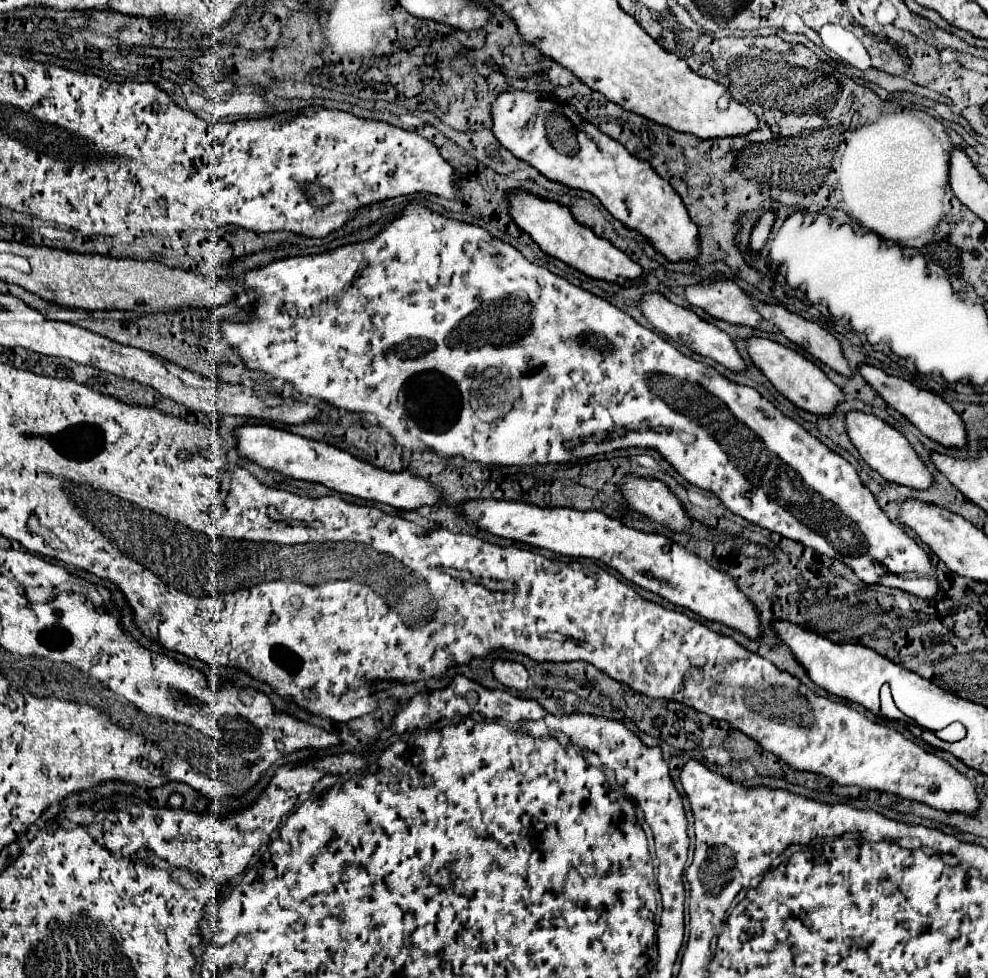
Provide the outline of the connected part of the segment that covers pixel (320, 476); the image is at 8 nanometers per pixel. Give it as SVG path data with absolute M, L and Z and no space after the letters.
M238 425L234 427L234 441L236 441L238 453L244 459L292 479L322 483L328 489L338 493L348 493L360 499L386 503L396 509L418 509L422 505L440 503L440 491L428 481L420 477L412 477L408 471L390 473L390 471L376 469L328 443L312 441L284 429L276 429L270 425Z

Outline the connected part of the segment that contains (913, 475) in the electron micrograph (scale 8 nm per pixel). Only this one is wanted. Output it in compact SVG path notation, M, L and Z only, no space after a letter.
M848 411L844 415L844 425L846 425L846 433L848 433L852 445L858 449L860 457L874 471L878 471L886 481L894 481L898 485L906 485L906 487L914 487L914 489L932 487L930 471L920 461L920 457L914 453L914 449L910 447L906 437L902 433L898 433L894 427L890 427L876 415L862 413L862 411Z

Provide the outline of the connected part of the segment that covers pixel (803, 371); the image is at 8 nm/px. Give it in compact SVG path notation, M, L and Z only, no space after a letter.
M748 337L744 343L746 343L752 365L756 365L766 375L766 379L776 387L776 391L780 391L796 407L800 407L804 411L810 411L810 413L830 415L832 409L840 401L844 401L842 391L822 373L822 369L816 367L806 357L802 357L800 353L796 353L794 349L788 349L780 343L764 339L764 337Z

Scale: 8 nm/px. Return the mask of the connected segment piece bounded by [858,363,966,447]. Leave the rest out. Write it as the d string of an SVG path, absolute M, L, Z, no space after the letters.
M860 363L860 365L858 365L858 373L862 375L862 379L864 379L892 409L896 409L898 413L902 413L902 415L904 415L912 425L916 425L926 437L938 441L938 443L944 445L944 447L964 447L964 443L966 443L964 425L962 425L960 417L954 413L954 409L952 409L948 403L942 401L942 397L938 397L938 395L932 393L932 391L914 387L914 385L912 385L910 381L906 381L906 379L886 375L882 369L872 367L872 365L866 365L866 363Z

